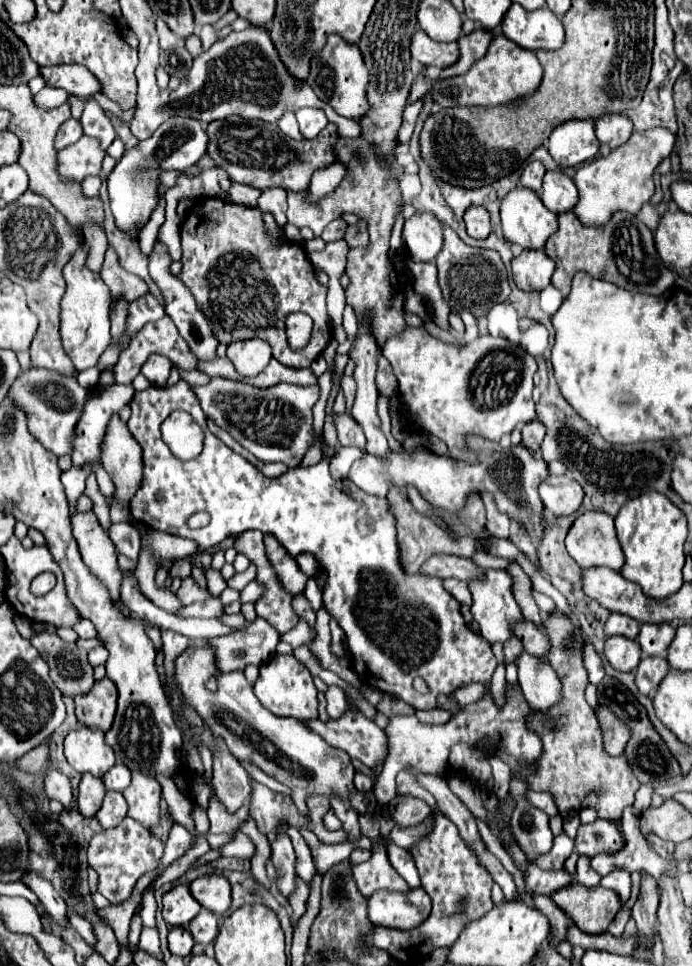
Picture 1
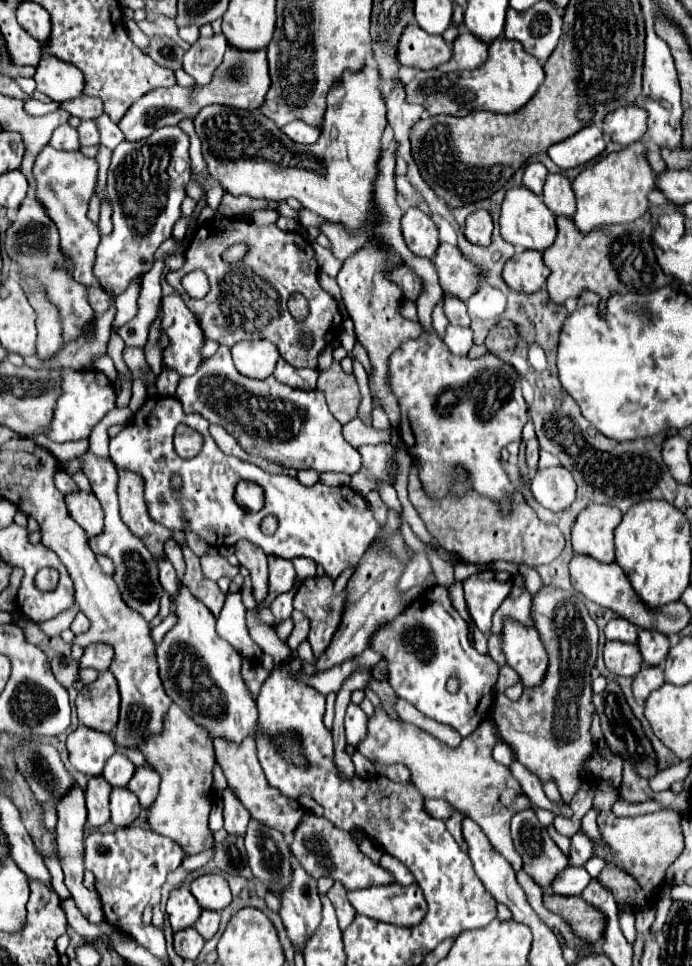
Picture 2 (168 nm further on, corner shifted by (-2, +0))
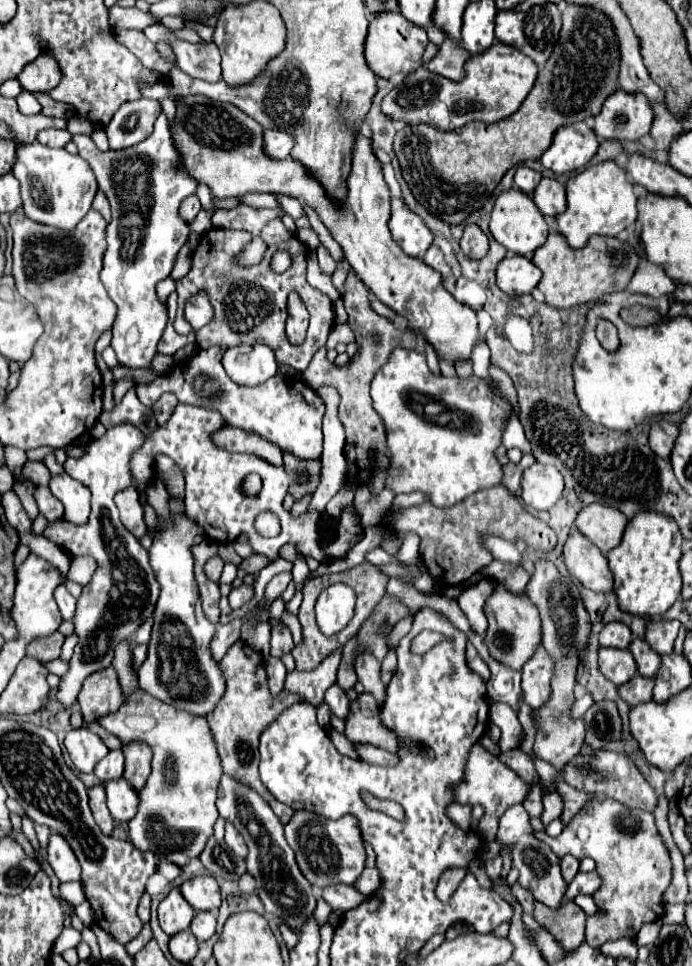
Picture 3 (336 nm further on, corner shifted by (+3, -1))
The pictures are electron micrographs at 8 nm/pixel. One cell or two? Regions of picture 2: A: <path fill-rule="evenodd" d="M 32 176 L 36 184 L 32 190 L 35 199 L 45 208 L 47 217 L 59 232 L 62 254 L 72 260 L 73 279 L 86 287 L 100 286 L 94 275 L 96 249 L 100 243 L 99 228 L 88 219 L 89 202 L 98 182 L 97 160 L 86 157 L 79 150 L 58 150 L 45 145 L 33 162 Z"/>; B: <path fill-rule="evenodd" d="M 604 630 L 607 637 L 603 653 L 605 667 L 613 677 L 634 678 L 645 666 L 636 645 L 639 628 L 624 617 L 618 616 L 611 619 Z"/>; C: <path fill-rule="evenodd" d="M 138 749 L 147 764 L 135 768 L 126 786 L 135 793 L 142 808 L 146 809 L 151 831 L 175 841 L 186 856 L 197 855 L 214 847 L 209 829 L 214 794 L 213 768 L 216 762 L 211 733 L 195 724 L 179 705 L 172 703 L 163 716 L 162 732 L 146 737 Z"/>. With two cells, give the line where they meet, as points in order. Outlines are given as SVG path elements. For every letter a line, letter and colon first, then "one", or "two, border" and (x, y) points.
A: one
B: two, border (607, 640), (618, 640), (635, 644)
C: two, border (147, 764), (159, 776), (159, 790), (152, 803), (145, 808)

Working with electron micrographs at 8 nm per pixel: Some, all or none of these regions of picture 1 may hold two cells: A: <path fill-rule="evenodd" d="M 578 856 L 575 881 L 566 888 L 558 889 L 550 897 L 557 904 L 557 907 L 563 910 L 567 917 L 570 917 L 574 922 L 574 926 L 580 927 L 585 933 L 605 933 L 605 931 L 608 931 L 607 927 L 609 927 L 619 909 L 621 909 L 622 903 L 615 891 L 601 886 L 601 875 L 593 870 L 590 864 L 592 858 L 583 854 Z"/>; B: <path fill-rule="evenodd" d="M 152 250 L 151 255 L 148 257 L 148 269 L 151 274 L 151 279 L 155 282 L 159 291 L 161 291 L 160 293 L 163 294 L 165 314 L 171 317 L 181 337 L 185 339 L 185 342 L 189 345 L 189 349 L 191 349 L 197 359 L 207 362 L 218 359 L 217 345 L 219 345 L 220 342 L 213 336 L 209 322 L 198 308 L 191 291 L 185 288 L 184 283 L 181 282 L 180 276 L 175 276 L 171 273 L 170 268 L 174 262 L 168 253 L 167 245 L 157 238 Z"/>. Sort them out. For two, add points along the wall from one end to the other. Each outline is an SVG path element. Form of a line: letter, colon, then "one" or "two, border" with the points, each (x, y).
A: two, border (575, 881), (586, 887), (596, 887), (599, 883)
B: one

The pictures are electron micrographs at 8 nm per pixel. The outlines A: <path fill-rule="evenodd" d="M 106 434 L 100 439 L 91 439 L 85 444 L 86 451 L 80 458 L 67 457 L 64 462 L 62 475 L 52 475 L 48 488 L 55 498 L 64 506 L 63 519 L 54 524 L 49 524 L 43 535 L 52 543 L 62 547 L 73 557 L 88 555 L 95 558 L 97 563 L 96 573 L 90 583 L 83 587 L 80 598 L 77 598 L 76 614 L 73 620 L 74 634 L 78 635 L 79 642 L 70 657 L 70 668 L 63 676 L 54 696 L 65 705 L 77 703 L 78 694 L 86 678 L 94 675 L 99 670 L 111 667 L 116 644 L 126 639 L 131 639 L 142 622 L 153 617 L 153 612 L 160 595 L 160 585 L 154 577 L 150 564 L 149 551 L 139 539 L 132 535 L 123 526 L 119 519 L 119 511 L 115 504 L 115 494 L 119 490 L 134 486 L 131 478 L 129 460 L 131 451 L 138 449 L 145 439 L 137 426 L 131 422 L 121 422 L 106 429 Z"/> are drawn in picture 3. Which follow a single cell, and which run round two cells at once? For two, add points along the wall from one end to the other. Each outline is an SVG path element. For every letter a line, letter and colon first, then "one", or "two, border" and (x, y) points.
A: two, border (65, 473), (82, 483), (90, 492), (90, 512), (87, 521), (82, 525), (63, 519)

